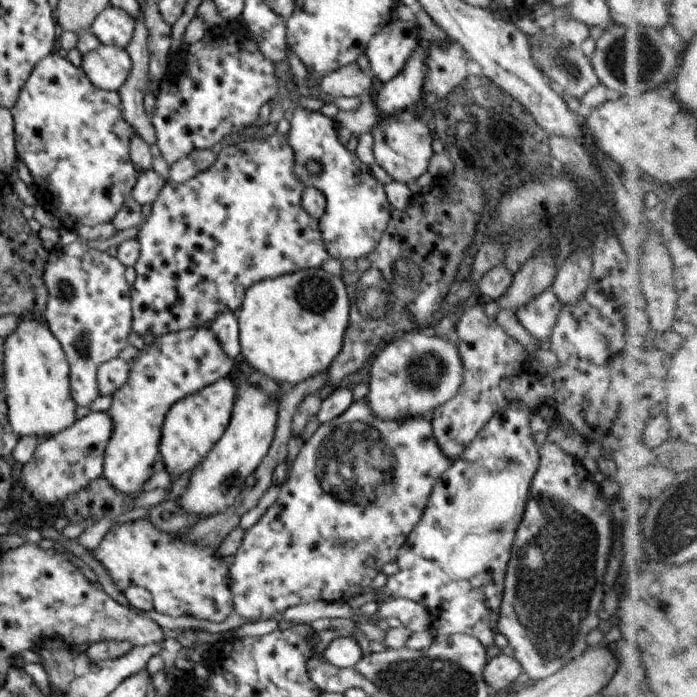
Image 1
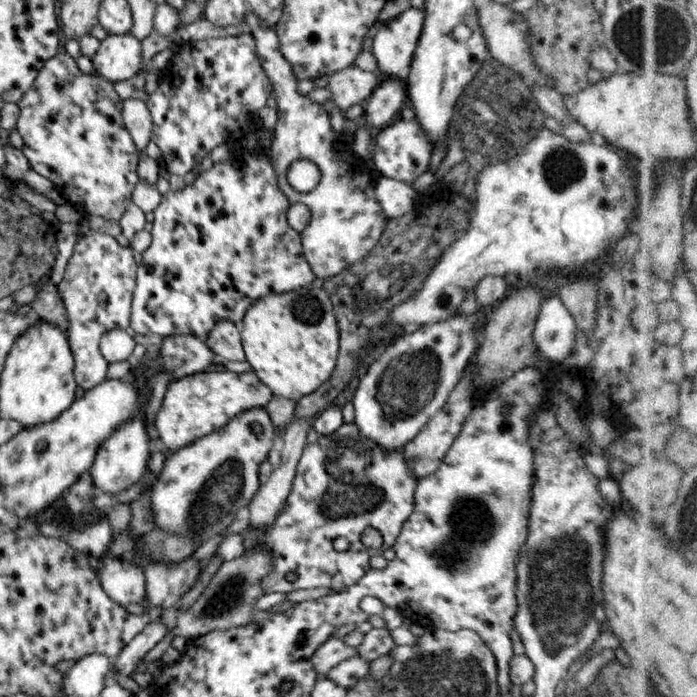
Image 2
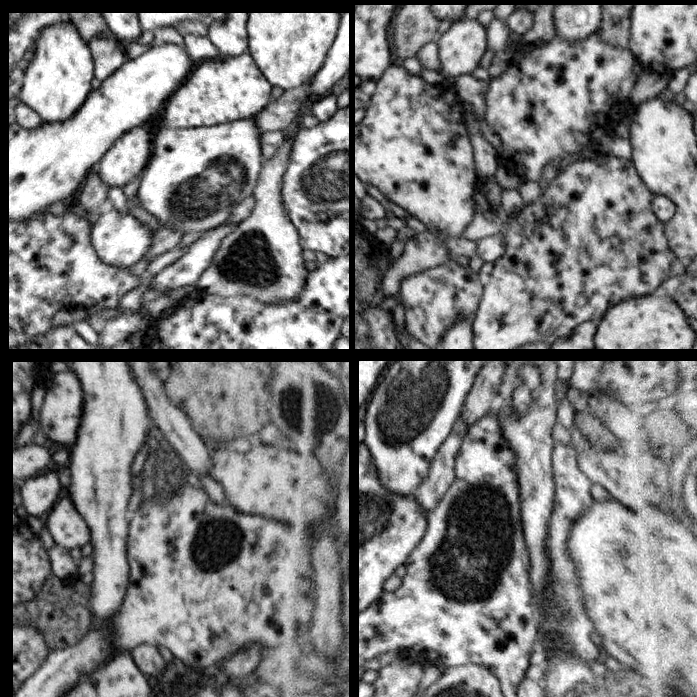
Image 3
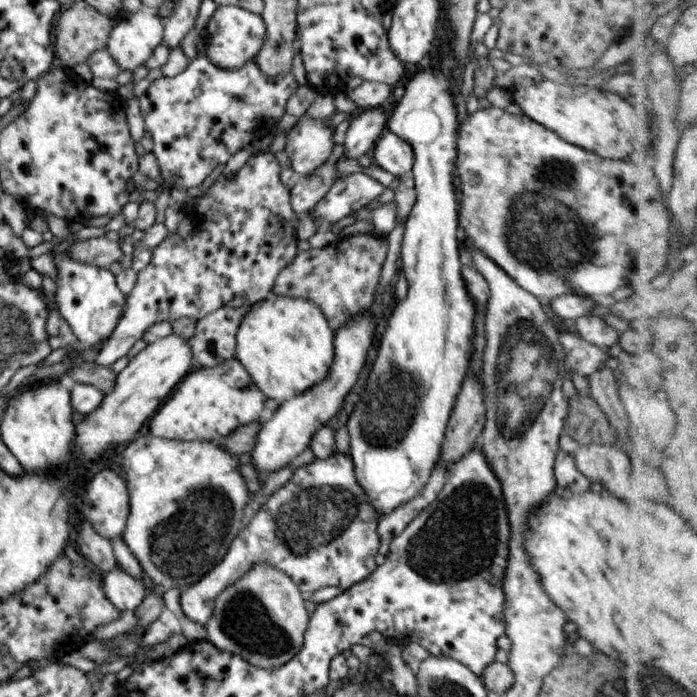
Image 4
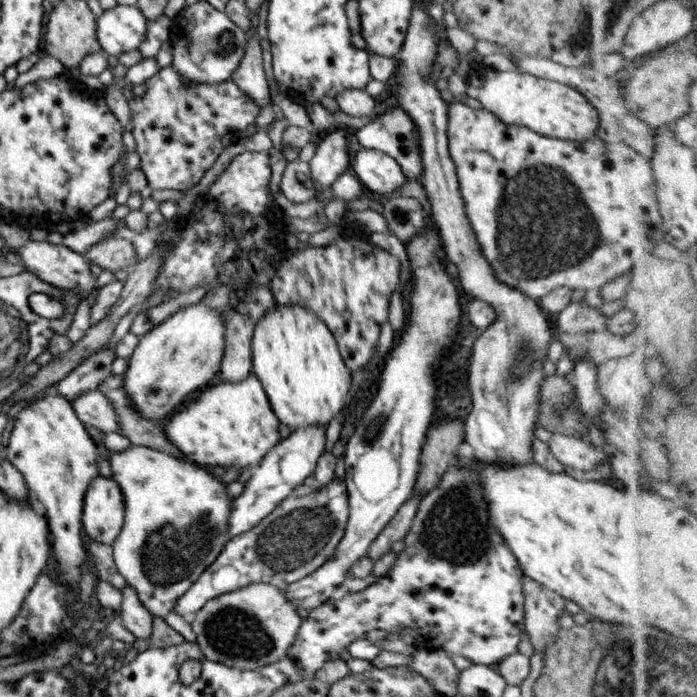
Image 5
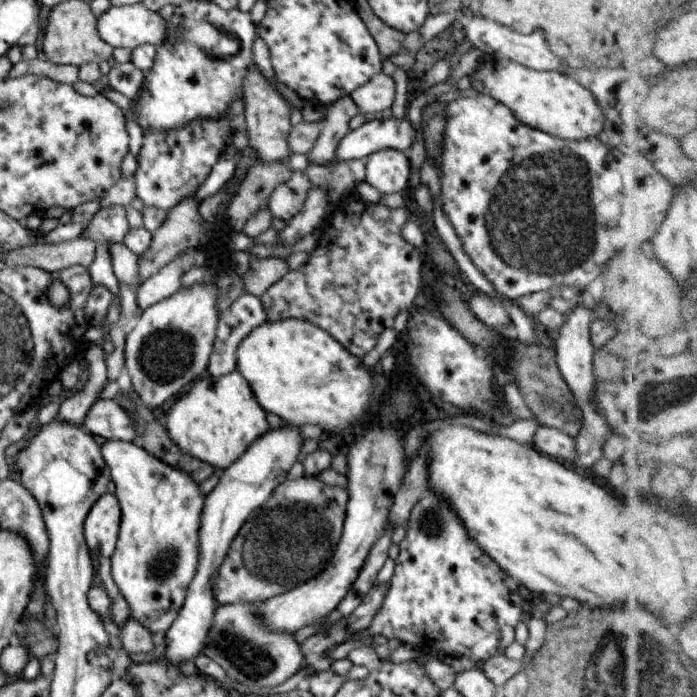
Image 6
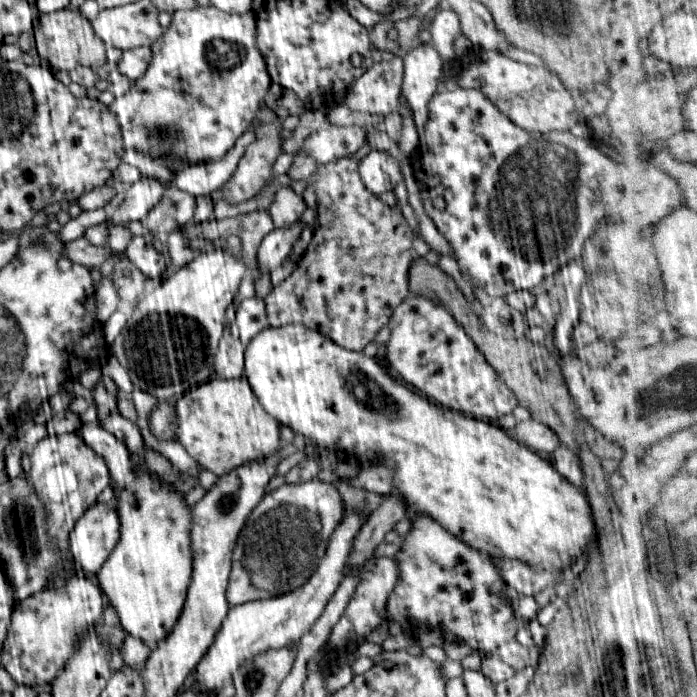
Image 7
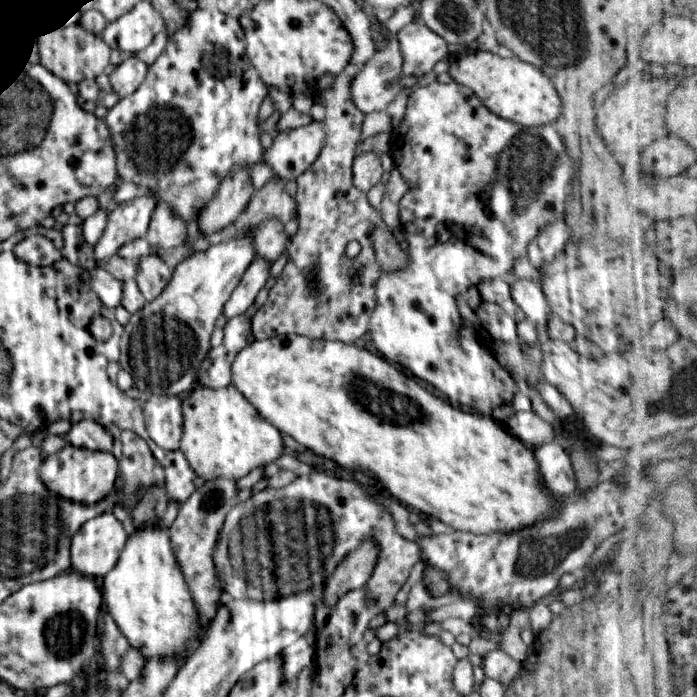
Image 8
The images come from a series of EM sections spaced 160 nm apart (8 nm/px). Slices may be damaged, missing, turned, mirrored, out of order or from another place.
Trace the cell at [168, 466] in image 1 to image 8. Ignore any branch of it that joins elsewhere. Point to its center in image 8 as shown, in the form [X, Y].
[221, 435]

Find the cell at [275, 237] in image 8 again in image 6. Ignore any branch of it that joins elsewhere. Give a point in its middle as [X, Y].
[288, 199]

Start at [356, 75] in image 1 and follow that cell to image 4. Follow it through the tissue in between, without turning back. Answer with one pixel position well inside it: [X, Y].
[369, 96]

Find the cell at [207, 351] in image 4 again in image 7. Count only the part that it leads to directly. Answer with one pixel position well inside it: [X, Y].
[230, 360]

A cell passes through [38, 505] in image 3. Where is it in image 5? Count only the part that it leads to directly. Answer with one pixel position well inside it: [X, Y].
[333, 158]

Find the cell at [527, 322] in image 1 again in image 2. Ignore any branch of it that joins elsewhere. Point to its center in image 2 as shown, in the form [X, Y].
[555, 331]

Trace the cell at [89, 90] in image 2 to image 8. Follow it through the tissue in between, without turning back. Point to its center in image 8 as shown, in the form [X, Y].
[19, 148]

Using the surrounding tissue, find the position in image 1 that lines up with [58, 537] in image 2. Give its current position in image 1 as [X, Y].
[64, 544]

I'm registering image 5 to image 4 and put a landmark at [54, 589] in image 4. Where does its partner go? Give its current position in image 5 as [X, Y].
[47, 585]

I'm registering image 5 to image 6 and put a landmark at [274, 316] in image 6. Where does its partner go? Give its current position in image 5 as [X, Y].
[285, 308]

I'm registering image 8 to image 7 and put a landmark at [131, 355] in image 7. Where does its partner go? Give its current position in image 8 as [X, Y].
[131, 363]

